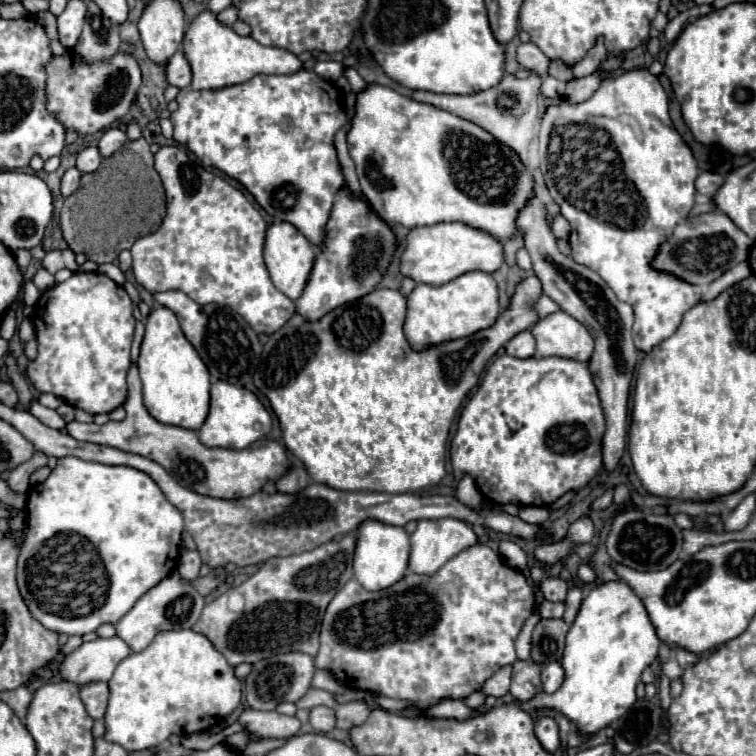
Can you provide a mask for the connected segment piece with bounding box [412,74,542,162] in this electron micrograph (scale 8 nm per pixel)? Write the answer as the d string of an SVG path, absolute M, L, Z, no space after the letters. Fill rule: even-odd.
M508 74L508 76L502 78L502 82L498 86L494 86L490 90L484 90L484 92L478 92L478 94L456 96L456 94L434 94L434 92L426 92L426 90L414 90L412 100L436 106L440 110L446 110L454 116L460 116L464 120L470 120L470 122L478 124L480 128L490 132L500 142L514 148L514 152L518 152L518 156L522 156L522 160L526 162L528 148L530 148L532 140L536 138L538 124L540 124L538 122L540 84L542 84L542 78L536 76L536 74L530 74L524 80L514 78L512 74Z

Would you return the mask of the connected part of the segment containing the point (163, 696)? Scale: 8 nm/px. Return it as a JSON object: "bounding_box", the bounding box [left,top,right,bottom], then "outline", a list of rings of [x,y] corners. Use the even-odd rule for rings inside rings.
{"bounding_box":[104,630,242,752],"outline":[[[194,630],[160,632],[146,650],[136,654],[132,652],[116,666],[108,688],[110,700],[104,714],[104,740],[120,744],[126,752],[154,748],[162,740],[168,740],[170,734],[190,734],[208,730],[218,720],[234,712],[242,698],[242,686],[240,680],[234,676],[234,668],[226,664],[226,658],[220,652],[214,652],[214,648],[210,648],[210,640],[206,640],[206,636]]]}

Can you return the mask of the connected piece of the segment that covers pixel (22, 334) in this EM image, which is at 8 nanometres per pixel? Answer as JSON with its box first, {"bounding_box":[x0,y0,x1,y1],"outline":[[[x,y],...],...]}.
{"bounding_box":[18,318,35,343],"outline":[[[25,318],[22,321],[18,328],[18,334],[22,343],[26,343],[28,340],[35,338],[34,325],[31,319]]]}

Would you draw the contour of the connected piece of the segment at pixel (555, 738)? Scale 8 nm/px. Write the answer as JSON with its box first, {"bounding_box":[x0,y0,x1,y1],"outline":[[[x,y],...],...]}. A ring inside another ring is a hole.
{"bounding_box":[534,716,560,752],"outline":[[[546,716],[546,718],[540,718],[536,722],[536,728],[534,728],[540,744],[548,750],[548,752],[556,752],[560,748],[560,736],[558,736],[558,726],[554,722],[554,718]]]}

